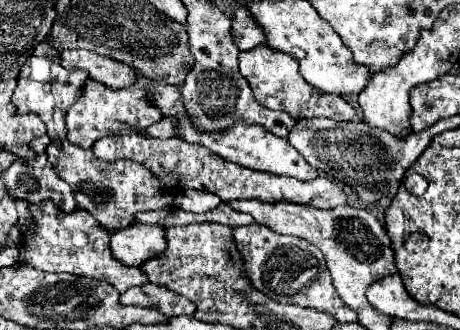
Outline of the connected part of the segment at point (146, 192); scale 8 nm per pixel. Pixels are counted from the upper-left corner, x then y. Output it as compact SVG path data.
M68 139L52 141L46 147L46 155L58 177L72 187L78 207L92 213L92 217L96 217L96 221L110 231L128 227L138 211L156 211L172 205L174 193L166 189L154 173L136 161L106 163L96 159L90 149L80 149Z

